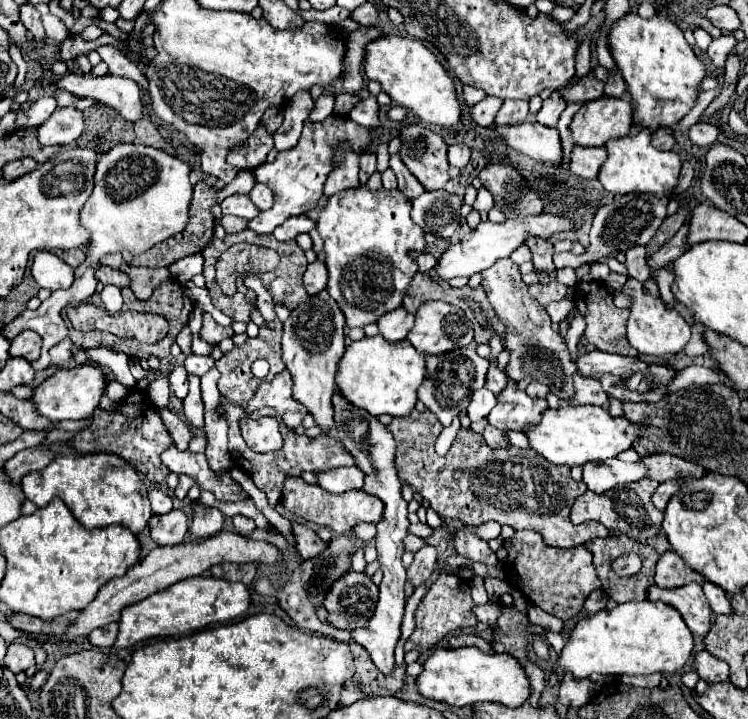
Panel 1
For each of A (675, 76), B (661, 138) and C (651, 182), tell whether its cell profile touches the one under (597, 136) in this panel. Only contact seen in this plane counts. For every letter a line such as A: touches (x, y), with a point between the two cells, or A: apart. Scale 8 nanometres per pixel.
A: touches (631, 111)
B: apart
C: touches (618, 137)

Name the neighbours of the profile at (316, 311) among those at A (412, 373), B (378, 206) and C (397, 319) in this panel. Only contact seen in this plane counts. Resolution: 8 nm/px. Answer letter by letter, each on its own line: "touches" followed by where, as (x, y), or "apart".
A: touches (338, 368)
B: touches (338, 305)
C: apart

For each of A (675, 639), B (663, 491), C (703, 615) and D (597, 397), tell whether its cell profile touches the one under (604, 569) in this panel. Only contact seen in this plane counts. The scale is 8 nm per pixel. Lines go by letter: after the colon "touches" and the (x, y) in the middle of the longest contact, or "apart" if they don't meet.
A: touches (631, 600)
B: apart
C: touches (647, 589)
D: apart

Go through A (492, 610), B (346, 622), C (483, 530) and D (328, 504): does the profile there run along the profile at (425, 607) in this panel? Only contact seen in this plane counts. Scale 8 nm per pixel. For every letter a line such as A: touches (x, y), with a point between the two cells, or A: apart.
A: touches (475, 614)
B: apart
C: apart
D: apart

